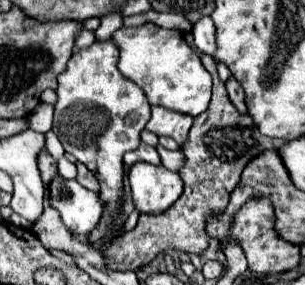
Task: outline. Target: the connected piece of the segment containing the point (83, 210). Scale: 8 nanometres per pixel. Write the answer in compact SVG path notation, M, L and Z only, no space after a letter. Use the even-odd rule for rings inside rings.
M60 173L48 185L48 201L74 237L88 235L102 219L104 203L100 195L82 187L76 179L64 179Z

